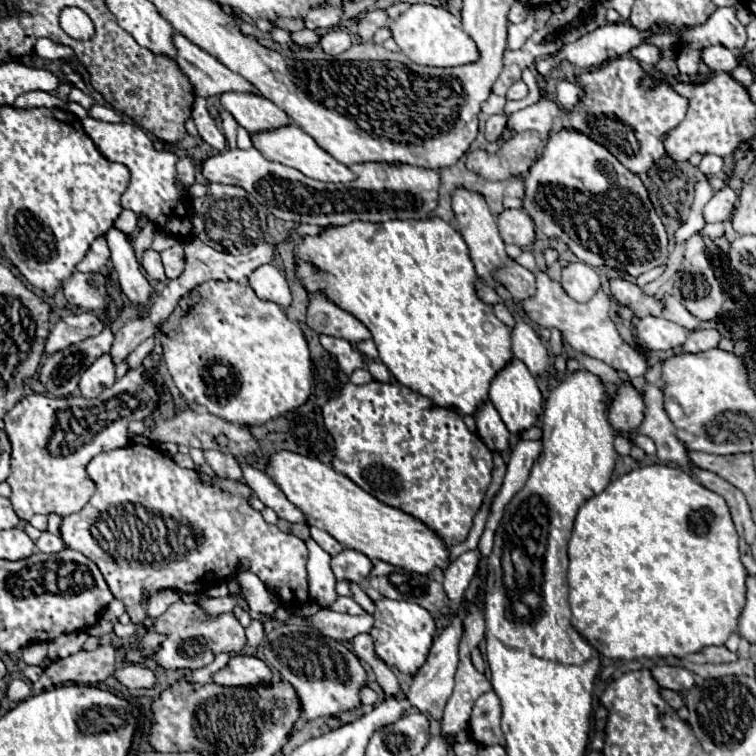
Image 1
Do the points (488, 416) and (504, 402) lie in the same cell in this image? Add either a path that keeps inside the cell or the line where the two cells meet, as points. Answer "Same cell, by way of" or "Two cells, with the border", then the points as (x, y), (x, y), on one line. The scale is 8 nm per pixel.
Two cells, with the border (488, 399), (498, 410), (504, 425), (506, 425), (513, 437)

